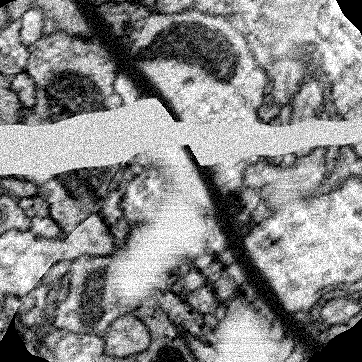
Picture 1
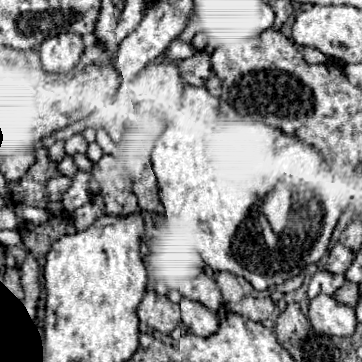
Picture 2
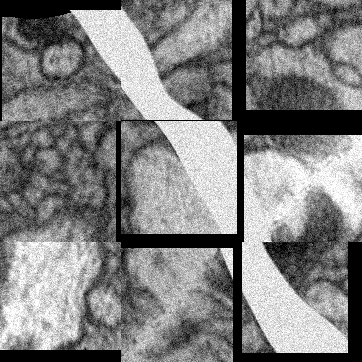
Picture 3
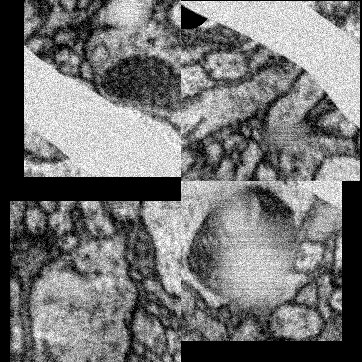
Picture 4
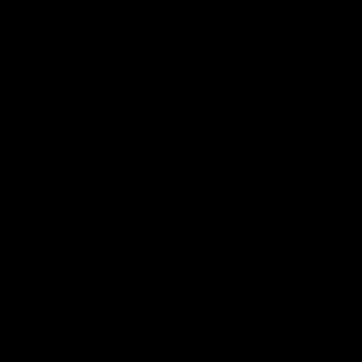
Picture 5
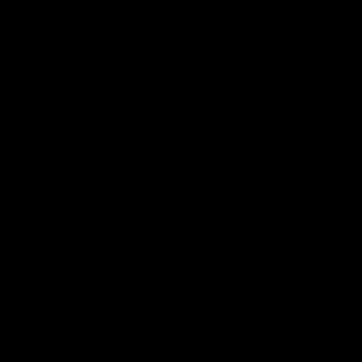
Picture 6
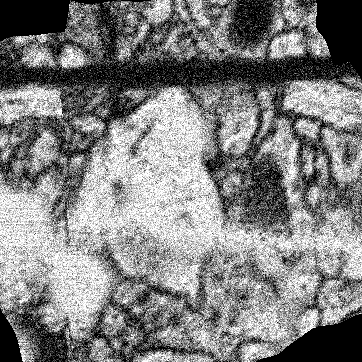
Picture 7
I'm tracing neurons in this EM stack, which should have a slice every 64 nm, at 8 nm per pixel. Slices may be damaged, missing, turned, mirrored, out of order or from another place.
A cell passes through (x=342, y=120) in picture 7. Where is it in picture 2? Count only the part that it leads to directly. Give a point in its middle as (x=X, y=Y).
(x=163, y=24)

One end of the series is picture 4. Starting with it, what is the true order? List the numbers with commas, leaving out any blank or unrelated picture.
4, 2, 3, 1, 7

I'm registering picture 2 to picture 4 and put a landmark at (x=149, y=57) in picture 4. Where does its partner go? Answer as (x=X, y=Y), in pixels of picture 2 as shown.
(x=278, y=71)

